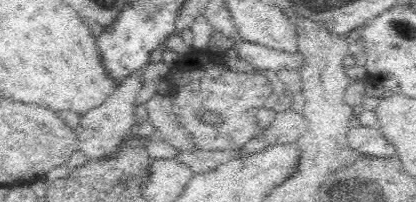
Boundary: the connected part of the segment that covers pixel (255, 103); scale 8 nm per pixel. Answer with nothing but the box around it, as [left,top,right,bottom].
[163,49,271,152]

